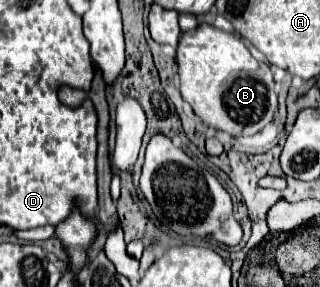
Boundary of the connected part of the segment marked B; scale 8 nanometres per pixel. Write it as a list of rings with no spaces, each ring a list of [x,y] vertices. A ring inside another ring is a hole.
[[[209,23],[185,31],[177,45],[177,67],[181,77],[181,95],[205,125],[235,137],[255,135],[273,121],[277,111],[273,73],[267,63],[251,57],[237,35],[221,31]]]

